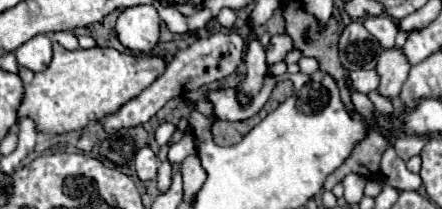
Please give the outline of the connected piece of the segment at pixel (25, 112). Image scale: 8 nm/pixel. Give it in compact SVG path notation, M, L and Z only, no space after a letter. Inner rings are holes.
M55 42L53 60L45 72L33 74L29 68L19 70L25 86L25 98L17 114L19 118L31 116L37 130L43 134L81 130L87 124L113 114L119 106L141 94L163 74L165 66L167 62L155 54L121 54L115 48L99 46L89 50L65 50Z

